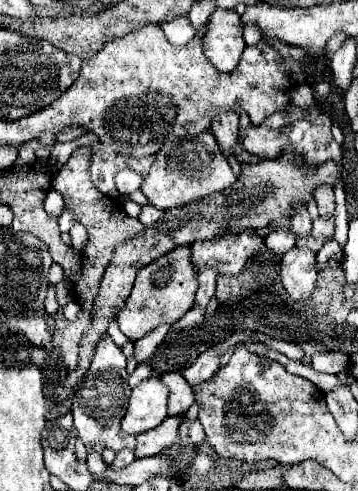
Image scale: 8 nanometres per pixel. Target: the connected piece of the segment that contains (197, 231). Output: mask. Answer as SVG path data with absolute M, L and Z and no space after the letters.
M286 156L280 160L262 160L256 164L242 164L240 176L232 186L228 186L228 188L224 188L212 196L204 196L192 204L166 210L166 214L156 224L144 228L140 234L136 234L134 238L120 244L114 250L114 256L112 256L112 260L110 260L110 264L102 276L98 296L93 302L93 318L80 342L78 354L80 360L78 360L76 368L72 370L72 380L66 378L66 382L64 382L66 392L70 392L74 388L74 384L88 370L90 358L94 356L94 346L100 337L107 332L109 321L124 306L124 300L126 300L126 296L134 284L136 272L142 266L150 264L158 256L172 252L178 246L190 246L192 242L198 242L198 240L214 240L214 238L220 238L226 234L238 234L244 230L268 228L272 222L276 222L284 216L290 216L292 206L298 200L300 202L312 200L312 192L314 192L316 184L334 184L334 180L340 176L342 176L342 170L336 164L332 164L330 160L318 168L310 168L310 170L304 164L294 164Z

